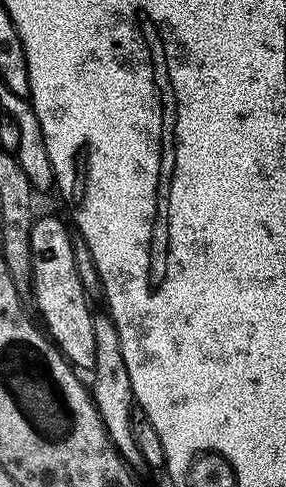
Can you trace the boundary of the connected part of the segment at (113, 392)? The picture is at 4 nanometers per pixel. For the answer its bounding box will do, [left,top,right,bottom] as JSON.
[90,311,144,466]

